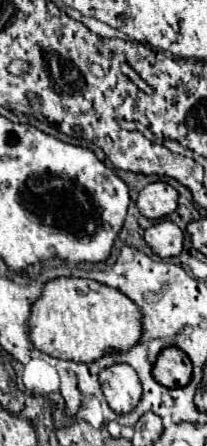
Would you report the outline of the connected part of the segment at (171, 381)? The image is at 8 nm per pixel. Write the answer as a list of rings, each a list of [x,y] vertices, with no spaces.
[[[169,346],[167,350],[159,352],[151,374],[159,384],[167,388],[185,386],[191,380],[191,360],[183,350]]]

